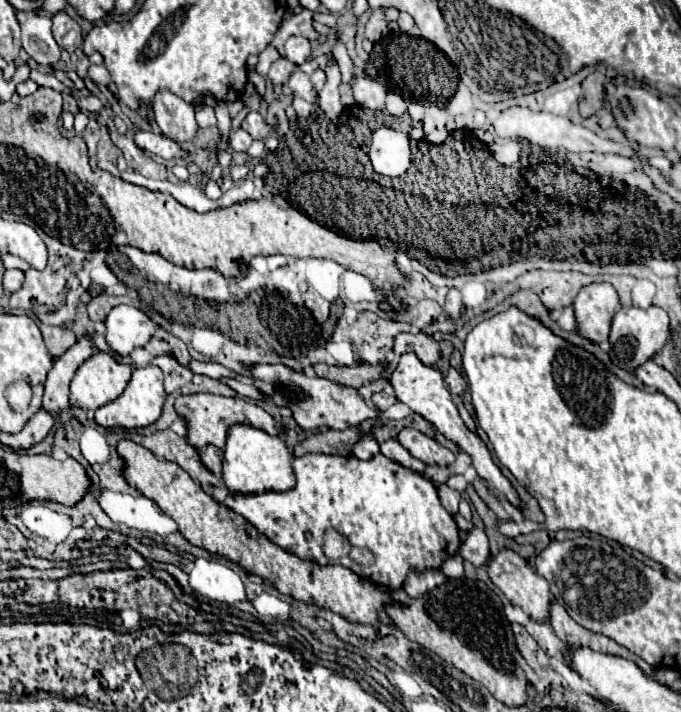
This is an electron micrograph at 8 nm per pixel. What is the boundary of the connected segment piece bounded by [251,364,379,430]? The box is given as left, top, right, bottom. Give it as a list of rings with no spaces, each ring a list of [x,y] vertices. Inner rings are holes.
[[[257,364],[253,366],[251,378],[255,382],[261,382],[261,392],[275,402],[277,406],[291,408],[297,424],[305,430],[315,430],[319,426],[327,426],[333,430],[347,430],[351,426],[359,426],[363,420],[379,420],[379,412],[369,408],[363,398],[357,394],[357,390],[335,384],[327,378],[309,378],[303,372],[295,372],[287,366],[269,366],[269,364]]]

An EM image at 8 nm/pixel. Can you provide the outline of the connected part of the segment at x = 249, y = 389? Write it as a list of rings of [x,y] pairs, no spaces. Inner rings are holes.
[[[240,376],[238,380],[223,377],[220,380],[235,390],[241,397],[247,396],[258,400],[265,399],[264,395],[253,385],[252,380],[248,377]]]

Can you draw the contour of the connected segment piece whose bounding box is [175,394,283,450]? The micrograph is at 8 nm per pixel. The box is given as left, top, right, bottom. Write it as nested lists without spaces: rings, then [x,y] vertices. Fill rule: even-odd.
[[[189,394],[189,396],[179,396],[175,400],[175,408],[187,420],[187,426],[189,426],[187,440],[199,450],[209,446],[209,444],[213,444],[217,448],[225,448],[227,432],[235,424],[247,424],[247,426],[259,428],[271,436],[283,434],[283,428],[277,424],[277,420],[269,412],[265,412],[263,408],[259,408],[253,402],[245,402],[239,396],[237,398],[225,398],[225,396],[215,396],[215,394]]]

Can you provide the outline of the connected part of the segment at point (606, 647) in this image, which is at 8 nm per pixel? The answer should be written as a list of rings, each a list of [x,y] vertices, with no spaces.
[[[553,600],[551,604],[551,626],[555,630],[555,634],[569,646],[575,646],[575,648],[591,648],[595,652],[603,652],[603,654],[613,654],[613,656],[621,656],[621,658],[627,658],[631,662],[635,662],[647,676],[653,674],[655,668],[651,668],[645,660],[641,660],[639,656],[631,654],[627,648],[619,646],[617,642],[613,642],[611,638],[607,636],[601,636],[601,634],[595,634],[595,632],[589,632],[585,630],[583,626],[579,626],[569,614],[567,610],[557,604]]]

